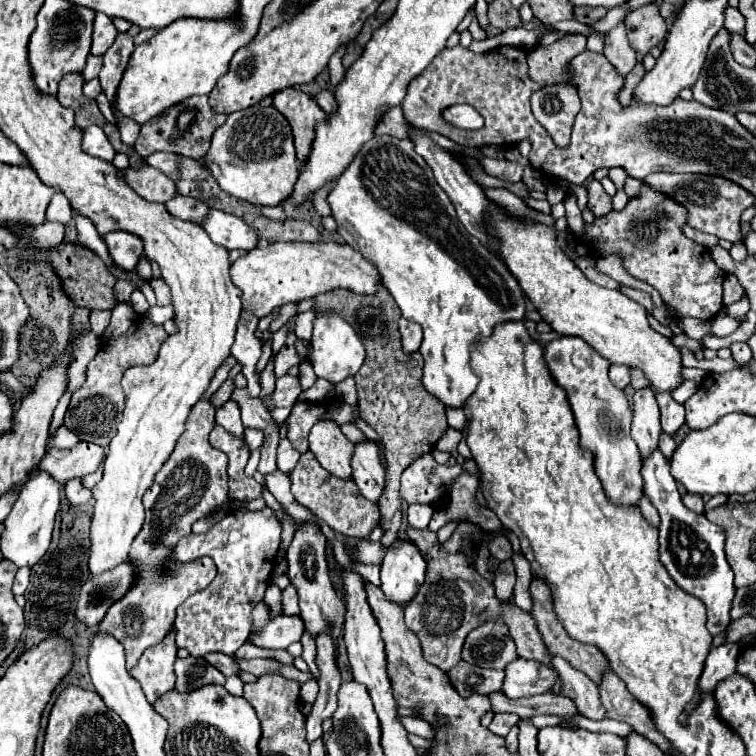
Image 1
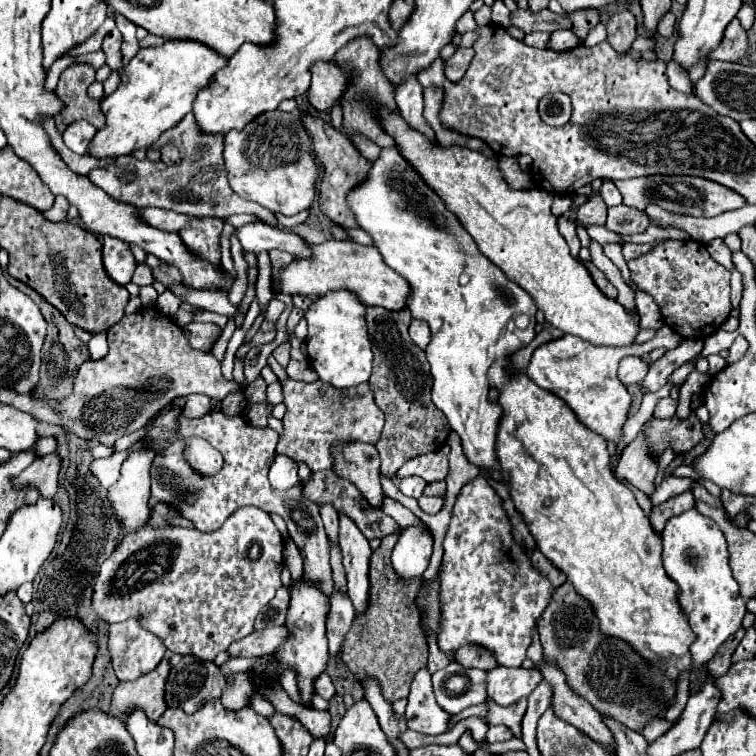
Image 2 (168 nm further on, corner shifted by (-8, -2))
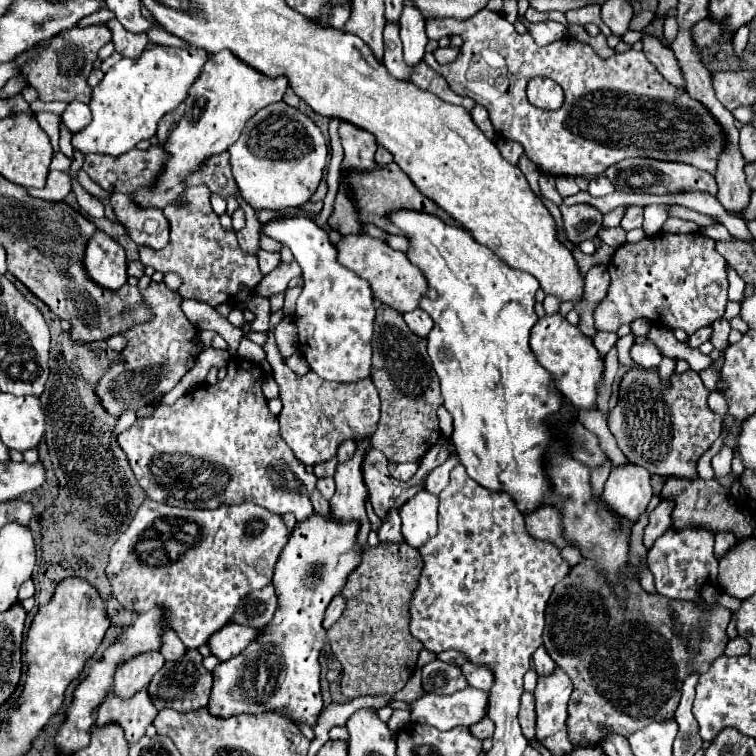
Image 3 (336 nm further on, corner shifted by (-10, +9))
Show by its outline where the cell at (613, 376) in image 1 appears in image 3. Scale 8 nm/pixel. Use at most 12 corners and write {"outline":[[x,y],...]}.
{"outline":[[647,339],[631,347],[631,359],[643,369],[659,365],[661,353]]}

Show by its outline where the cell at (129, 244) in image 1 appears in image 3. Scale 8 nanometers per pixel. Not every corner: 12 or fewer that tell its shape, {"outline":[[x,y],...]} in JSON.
{"outline":[[95,231],[85,253],[87,273],[105,289],[127,283],[125,249]]}

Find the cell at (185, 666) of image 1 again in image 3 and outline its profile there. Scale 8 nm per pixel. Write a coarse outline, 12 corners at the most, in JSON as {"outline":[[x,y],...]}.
{"outline":[[197,649],[165,661],[149,683],[157,709],[209,703],[213,673]]}

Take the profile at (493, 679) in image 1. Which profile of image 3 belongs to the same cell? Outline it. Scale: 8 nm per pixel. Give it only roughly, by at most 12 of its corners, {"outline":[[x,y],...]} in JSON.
{"outline":[[455,663],[423,667],[423,689],[451,695],[469,687]]}

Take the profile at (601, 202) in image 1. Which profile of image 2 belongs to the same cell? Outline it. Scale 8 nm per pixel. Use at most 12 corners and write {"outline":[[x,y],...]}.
{"outline":[[597,194],[577,212],[577,222],[587,228],[603,226],[607,206]]}

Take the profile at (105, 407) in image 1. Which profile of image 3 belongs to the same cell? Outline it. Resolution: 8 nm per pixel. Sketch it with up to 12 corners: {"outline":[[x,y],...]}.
{"outline":[[151,281],[153,317],[95,385],[119,417],[171,391],[195,367],[197,329],[179,293]]}

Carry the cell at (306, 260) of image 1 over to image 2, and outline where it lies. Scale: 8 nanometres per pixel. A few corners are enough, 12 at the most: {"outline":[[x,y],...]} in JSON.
{"outline":[[311,246],[281,270],[283,294],[349,290],[365,306],[403,310],[409,282],[375,246]]}

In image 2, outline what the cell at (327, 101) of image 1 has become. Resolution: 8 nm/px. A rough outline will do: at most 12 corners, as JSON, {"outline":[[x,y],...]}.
{"outline":[[353,136],[353,144],[367,160],[377,160],[381,148],[365,136]]}

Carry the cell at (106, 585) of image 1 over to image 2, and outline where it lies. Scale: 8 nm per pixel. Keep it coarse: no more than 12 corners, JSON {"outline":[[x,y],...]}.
{"outline":[[259,508],[215,532],[147,520],[93,608],[213,660],[283,586]]}

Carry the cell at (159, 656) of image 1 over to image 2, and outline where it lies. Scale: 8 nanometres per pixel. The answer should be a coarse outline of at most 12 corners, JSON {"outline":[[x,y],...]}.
{"outline":[[169,660],[133,680],[121,682],[111,716],[125,720],[143,710],[149,720],[165,712]]}

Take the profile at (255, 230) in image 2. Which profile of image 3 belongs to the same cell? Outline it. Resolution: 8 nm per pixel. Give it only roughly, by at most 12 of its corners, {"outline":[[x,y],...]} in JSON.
{"outline":[[311,219],[263,233],[303,269],[299,351],[327,381],[371,375],[373,291]]}

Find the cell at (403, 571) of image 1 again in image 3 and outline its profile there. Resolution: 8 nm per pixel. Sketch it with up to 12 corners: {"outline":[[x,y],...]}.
{"outline":[[425,489],[401,509],[405,543],[421,549],[437,533],[437,497]]}

